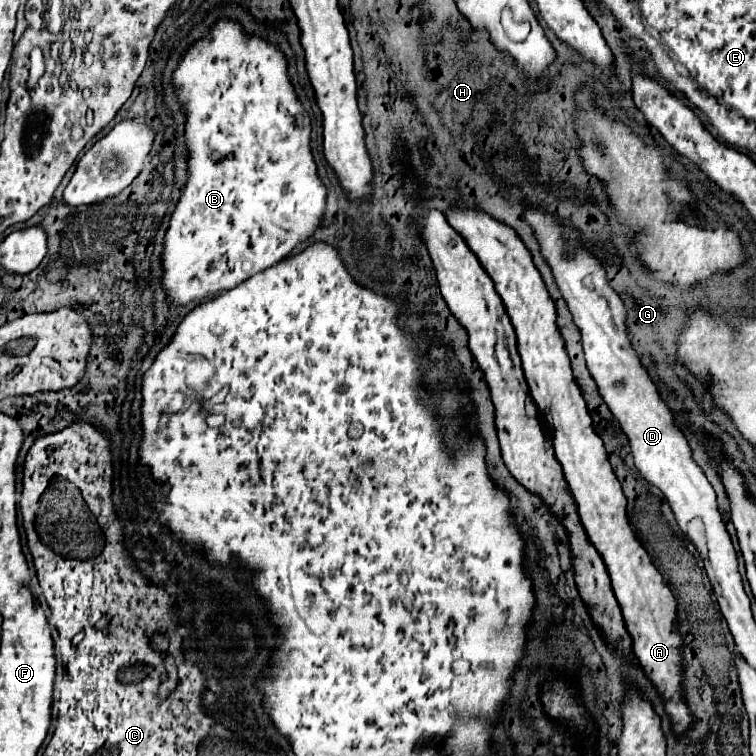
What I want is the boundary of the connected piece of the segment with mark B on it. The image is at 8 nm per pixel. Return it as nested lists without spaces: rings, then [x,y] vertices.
[[[221,19],[211,27],[211,37],[197,43],[195,47],[191,47],[187,51],[187,55],[181,59],[181,63],[179,63],[175,75],[173,75],[173,85],[177,89],[179,103],[183,103],[185,109],[187,109],[185,139],[187,139],[187,149],[189,149],[189,181],[187,181],[187,187],[185,187],[181,199],[179,199],[179,205],[177,205],[173,217],[171,217],[171,225],[169,225],[167,235],[165,235],[163,289],[173,303],[187,305],[193,299],[203,299],[203,297],[215,295],[217,291],[229,291],[229,289],[237,287],[239,283],[253,277],[255,273],[259,273],[267,267],[273,267],[277,261],[287,257],[289,251],[293,251],[297,245],[307,243],[309,237],[313,235],[313,231],[319,227],[321,213],[325,209],[327,189],[317,175],[317,167],[315,167],[315,161],[313,161],[313,155],[311,155],[311,149],[309,149],[311,117],[307,115],[307,111],[299,103],[299,99],[297,99],[297,95],[295,95],[295,91],[289,83],[287,59],[277,47],[273,47],[267,41],[251,39],[249,35],[243,33],[239,23],[235,23],[231,19]]]

